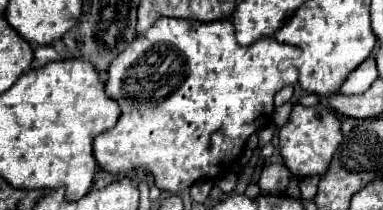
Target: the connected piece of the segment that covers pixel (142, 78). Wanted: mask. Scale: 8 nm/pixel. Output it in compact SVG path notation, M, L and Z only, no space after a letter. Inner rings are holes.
M160 18L148 32L136 36L108 68L106 94L118 102L122 114L112 130L94 138L98 166L110 174L126 174L130 166L144 168L154 176L154 184L160 190L172 194L190 188L196 180L220 176L238 160L248 136L272 120L274 94L288 84L296 84L298 68L294 60L298 56L300 50L296 46L278 44L272 38L262 38L252 46L238 46L228 20L200 24Z

